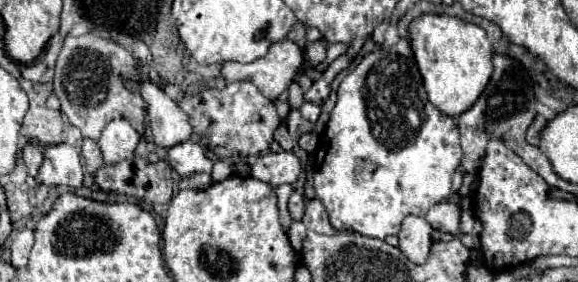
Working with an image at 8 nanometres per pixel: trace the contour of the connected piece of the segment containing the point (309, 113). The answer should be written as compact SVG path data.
M304 103L304 105L300 107L302 117L308 119L308 121L312 121L312 123L316 123L316 119L320 117L320 111L322 111L322 107L320 107L320 105L314 105L314 103Z

